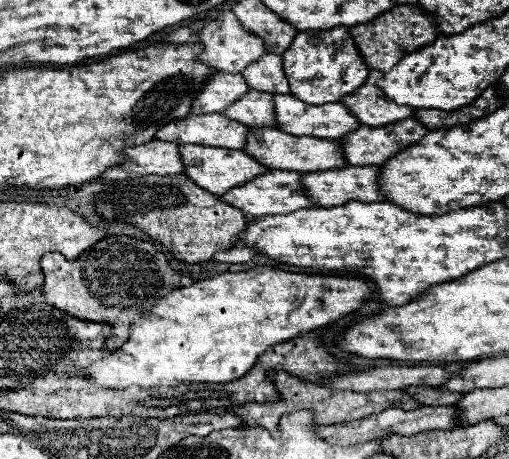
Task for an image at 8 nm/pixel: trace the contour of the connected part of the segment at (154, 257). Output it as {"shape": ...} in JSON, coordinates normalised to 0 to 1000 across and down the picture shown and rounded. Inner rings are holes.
{"shape":[[[212,514],[141,571],[114,549],[98,549],[83,558],[79,575],[90,601],[83,623],[90,658],[145,693],[220,706],[224,728],[208,741],[216,763],[248,749],[259,697],[271,684],[358,623],[354,597],[322,562],[322,549],[306,545],[299,527],[255,514]]]}

